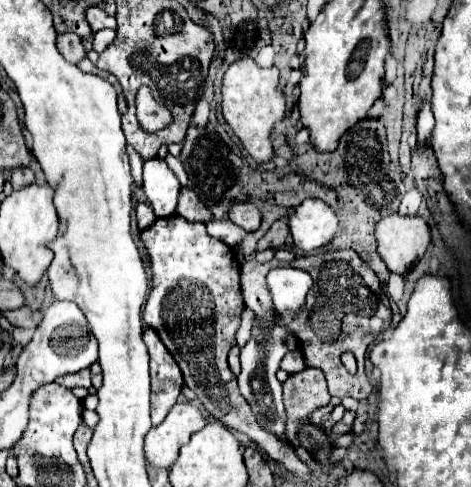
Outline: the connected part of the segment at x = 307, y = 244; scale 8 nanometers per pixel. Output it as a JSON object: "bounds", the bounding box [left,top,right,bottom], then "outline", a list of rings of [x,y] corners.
{"bounds":[289,199,337,251],"outline":[[[305,199],[289,217],[289,231],[295,247],[301,251],[321,249],[331,243],[337,233],[337,213],[319,199]]]}

